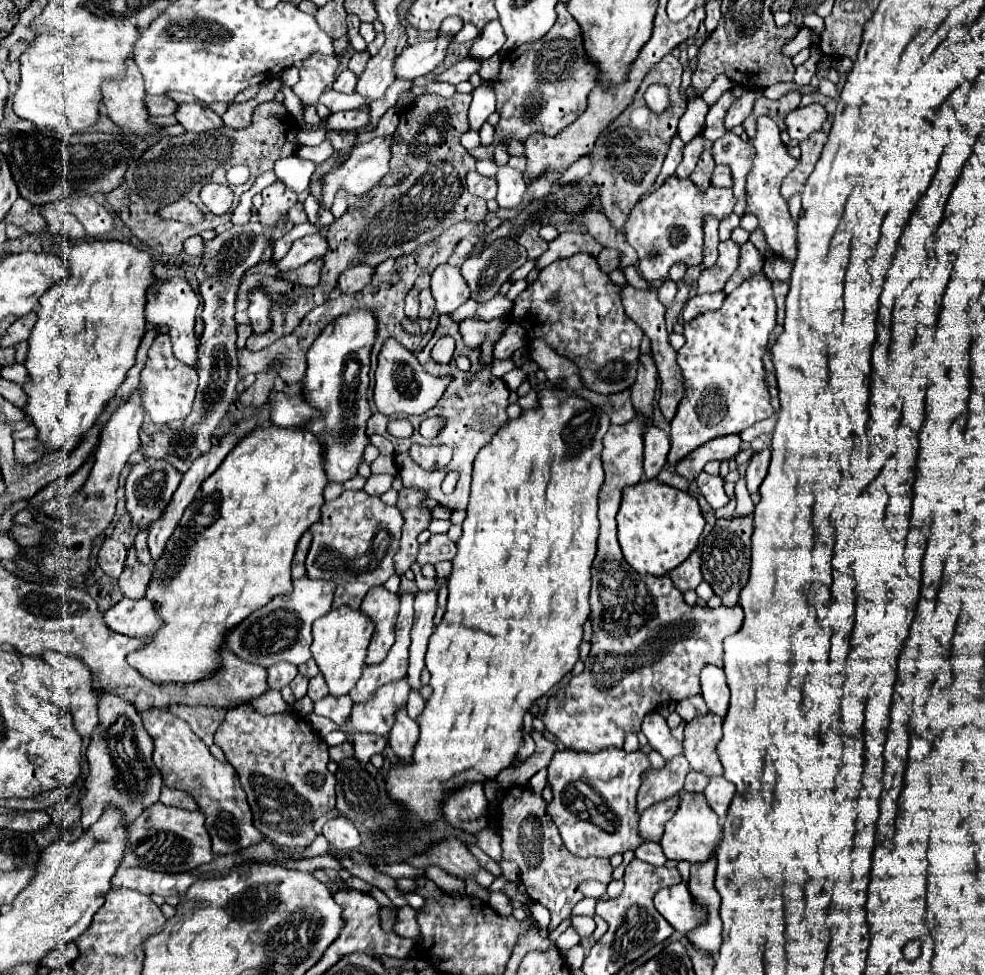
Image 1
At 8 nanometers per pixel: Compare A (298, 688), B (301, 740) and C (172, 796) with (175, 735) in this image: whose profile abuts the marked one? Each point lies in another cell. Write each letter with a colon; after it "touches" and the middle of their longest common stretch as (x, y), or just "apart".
A: apart
B: touches (246, 799)
C: touches (186, 794)

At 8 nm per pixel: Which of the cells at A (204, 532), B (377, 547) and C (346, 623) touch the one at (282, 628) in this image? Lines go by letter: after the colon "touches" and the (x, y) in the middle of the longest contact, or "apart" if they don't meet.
A: touches (256, 609)
B: touches (328, 580)
C: touches (311, 632)

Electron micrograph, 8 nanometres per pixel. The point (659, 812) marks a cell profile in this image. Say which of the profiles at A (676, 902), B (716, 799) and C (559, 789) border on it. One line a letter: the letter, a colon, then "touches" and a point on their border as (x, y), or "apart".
A: apart
B: apart
C: touches (638, 831)

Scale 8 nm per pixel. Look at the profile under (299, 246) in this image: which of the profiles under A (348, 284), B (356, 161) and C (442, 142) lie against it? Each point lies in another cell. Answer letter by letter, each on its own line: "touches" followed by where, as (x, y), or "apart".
A: apart
B: apart
C: touches (327, 247)

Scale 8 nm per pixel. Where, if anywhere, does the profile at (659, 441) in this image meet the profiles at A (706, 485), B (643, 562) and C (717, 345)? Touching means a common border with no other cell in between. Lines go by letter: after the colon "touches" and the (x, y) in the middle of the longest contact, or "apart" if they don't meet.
A: apart
B: touches (649, 478)
C: touches (669, 449)

